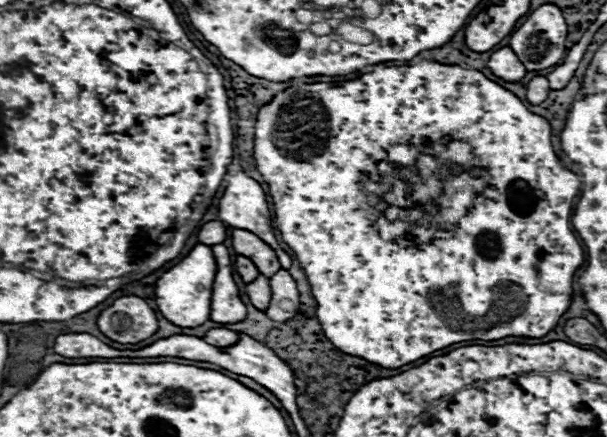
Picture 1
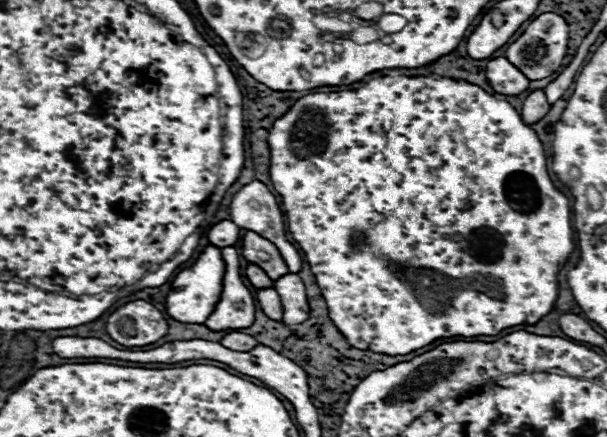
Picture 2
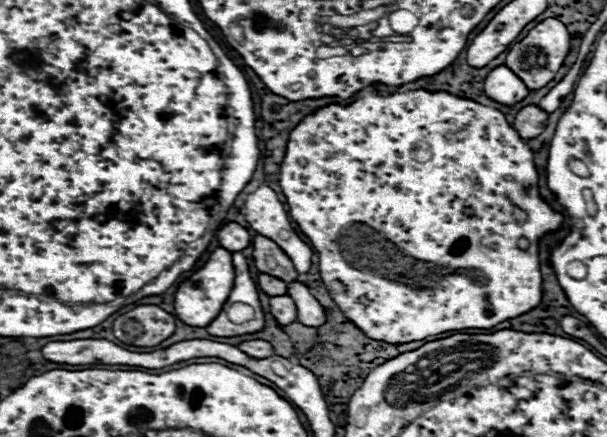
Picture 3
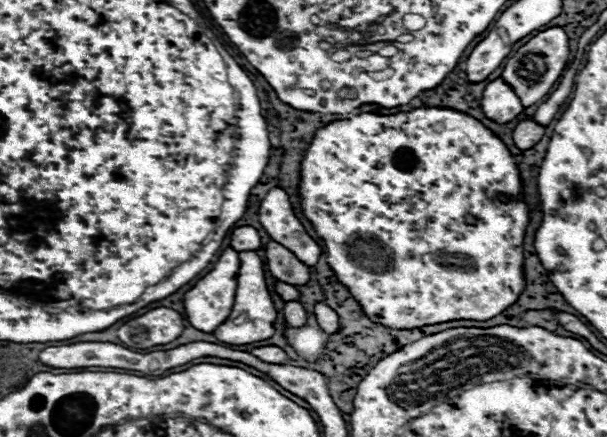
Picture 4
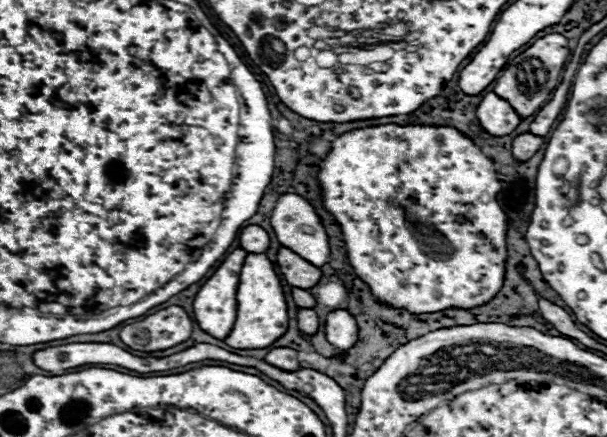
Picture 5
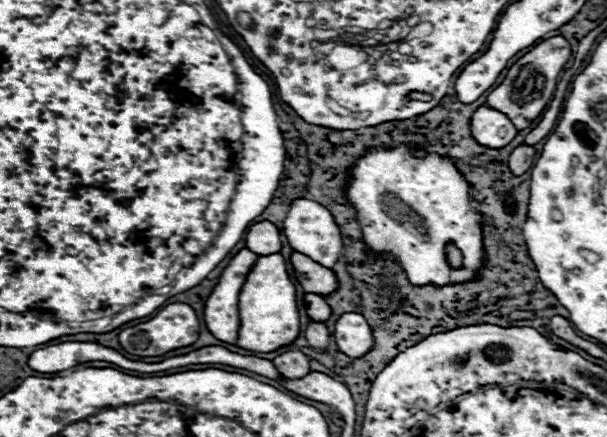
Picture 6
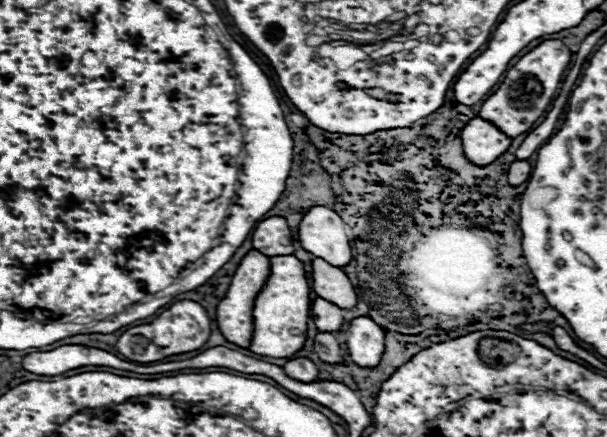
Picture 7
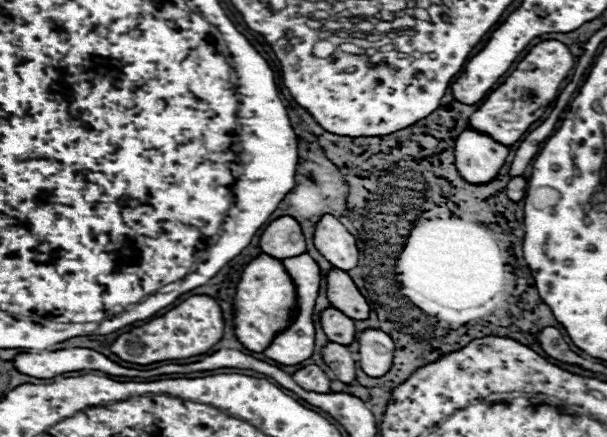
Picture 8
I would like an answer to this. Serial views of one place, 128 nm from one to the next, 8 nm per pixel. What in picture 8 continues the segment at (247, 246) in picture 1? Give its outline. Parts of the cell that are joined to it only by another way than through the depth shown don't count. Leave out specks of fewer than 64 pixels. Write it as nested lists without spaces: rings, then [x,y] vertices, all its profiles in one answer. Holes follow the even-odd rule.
[[[332,270],[328,274],[328,300],[334,308],[344,312],[348,318],[354,320],[368,320],[370,306],[366,298],[360,294],[352,278],[342,270]]]

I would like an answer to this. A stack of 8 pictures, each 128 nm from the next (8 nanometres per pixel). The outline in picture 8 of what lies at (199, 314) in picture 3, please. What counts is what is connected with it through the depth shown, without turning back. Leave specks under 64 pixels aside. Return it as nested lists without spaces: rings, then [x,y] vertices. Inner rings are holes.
[[[260,254],[246,266],[234,300],[234,322],[238,340],[252,352],[264,352],[278,332],[290,326],[296,314],[296,286],[278,258]]]

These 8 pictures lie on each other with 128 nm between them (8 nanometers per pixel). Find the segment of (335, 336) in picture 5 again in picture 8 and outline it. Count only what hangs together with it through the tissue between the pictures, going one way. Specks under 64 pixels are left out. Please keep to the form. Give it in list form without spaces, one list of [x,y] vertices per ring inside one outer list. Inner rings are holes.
[[[366,330],[358,336],[358,366],[370,376],[380,378],[390,372],[394,360],[394,342],[386,332]]]

